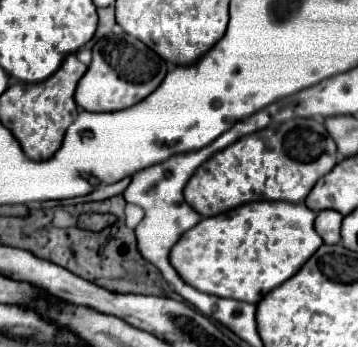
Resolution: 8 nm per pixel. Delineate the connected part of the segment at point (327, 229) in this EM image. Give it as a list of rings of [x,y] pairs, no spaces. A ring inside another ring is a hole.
[[[322,210],[316,214],[314,226],[318,230],[318,234],[322,236],[322,240],[326,244],[338,244],[340,242],[340,224],[342,224],[342,214],[338,214],[336,210]]]

